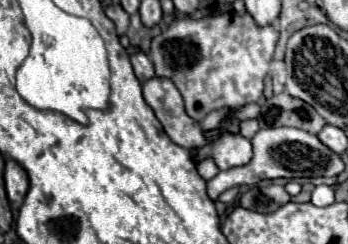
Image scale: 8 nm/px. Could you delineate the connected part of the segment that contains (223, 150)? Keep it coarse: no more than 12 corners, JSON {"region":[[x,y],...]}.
{"region":[[205,132],[211,144],[197,160],[213,158],[221,170],[251,162],[253,146],[241,134]]}

